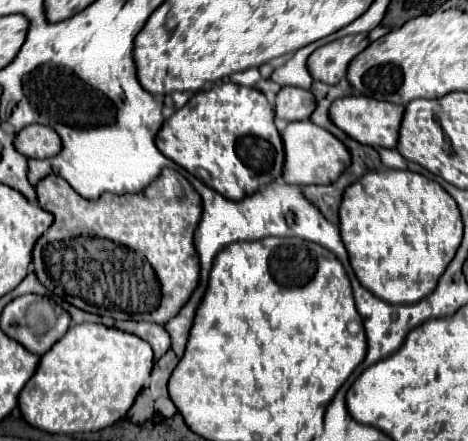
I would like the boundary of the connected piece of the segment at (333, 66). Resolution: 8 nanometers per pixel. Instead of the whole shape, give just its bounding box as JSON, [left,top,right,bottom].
[307,34,369,84]

